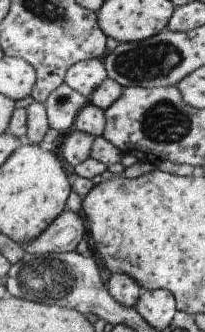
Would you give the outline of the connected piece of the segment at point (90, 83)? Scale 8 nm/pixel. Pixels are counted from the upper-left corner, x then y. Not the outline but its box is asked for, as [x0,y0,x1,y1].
[65,58,107,99]

